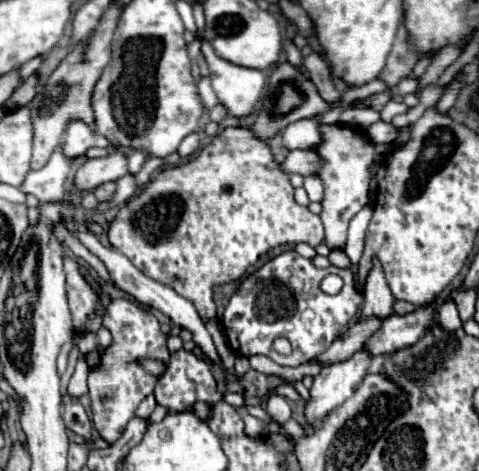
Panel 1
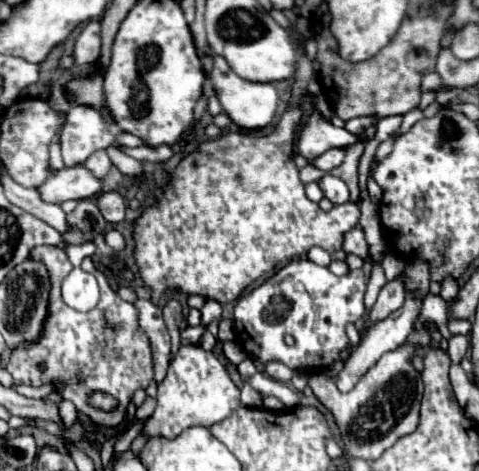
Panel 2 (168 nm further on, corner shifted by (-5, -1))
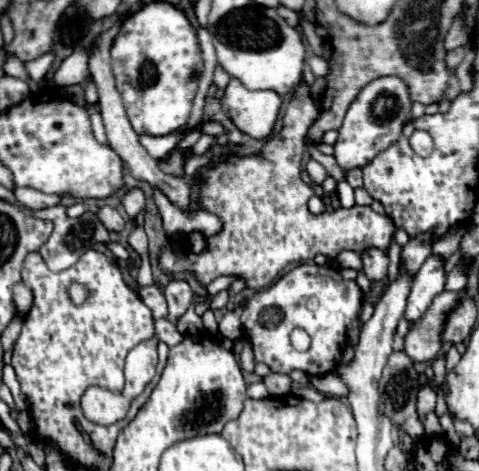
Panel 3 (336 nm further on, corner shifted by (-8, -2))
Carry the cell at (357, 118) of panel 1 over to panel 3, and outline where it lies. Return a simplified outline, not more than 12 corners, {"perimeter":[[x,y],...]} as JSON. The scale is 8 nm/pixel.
{"perimeter":[[396,76],[352,102],[334,158],[362,168],[394,144],[410,96]]}

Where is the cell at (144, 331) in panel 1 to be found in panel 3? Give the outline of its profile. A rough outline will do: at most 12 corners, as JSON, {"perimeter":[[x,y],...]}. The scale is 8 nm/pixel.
{"perimeter":[[166,318],[156,320],[154,338],[176,346],[184,336]]}

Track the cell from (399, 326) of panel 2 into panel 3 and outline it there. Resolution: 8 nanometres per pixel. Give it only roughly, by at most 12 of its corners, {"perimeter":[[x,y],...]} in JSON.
{"perimeter":[[430,256],[414,276],[404,318],[416,324],[444,288],[444,262]]}

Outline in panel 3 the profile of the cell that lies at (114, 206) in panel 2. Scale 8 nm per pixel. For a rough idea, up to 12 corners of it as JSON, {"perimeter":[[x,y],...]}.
{"perimeter":[[102,206],[98,218],[108,230],[120,232],[124,218],[112,206]]}

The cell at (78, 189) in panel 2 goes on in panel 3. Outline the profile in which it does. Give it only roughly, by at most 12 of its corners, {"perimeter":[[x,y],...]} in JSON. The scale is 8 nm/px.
{"perimeter":[[16,188],[14,196],[28,208],[48,208],[60,204],[64,196]]}

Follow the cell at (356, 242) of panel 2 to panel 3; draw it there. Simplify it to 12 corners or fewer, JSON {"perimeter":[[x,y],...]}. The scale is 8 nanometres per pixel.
{"perimeter":[[362,252],[364,272],[372,282],[386,278],[386,252]]}

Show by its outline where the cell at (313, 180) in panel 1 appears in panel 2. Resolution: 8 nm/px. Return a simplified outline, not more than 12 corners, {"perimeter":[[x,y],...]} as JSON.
{"perimeter":[[327,173],[319,181],[331,203],[347,203],[349,187]]}

